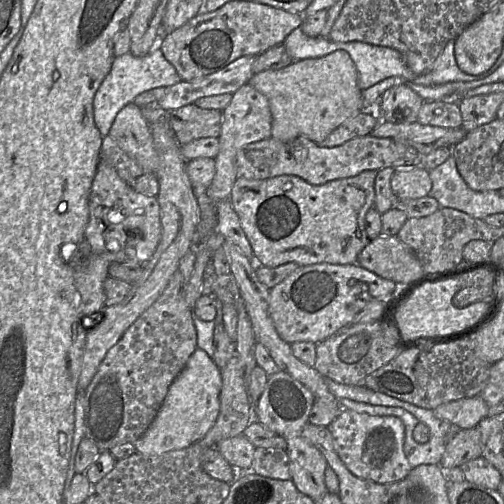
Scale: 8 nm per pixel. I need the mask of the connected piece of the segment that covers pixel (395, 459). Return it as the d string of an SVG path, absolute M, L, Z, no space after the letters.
M342 409L327 427L333 437L334 449L346 468L356 477L378 484L403 480L411 472L404 453L405 427L395 416L370 416Z

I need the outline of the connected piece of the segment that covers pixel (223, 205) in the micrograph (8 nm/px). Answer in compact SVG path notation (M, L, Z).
M229 200L214 202L216 232L223 241L230 242L248 258L253 257L252 247L241 227L240 220Z

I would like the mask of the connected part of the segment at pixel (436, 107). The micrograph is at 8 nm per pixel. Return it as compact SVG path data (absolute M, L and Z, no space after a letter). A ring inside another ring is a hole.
M458 101L424 102L417 122L442 128L458 128L463 125L463 118Z

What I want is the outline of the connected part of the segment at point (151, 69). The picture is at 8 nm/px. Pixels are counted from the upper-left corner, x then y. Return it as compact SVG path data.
M159 43L144 56L127 52L115 57L110 72L102 81L93 99L94 121L102 136L109 134L118 112L141 93L159 87L169 87L182 81L175 67L164 57Z

